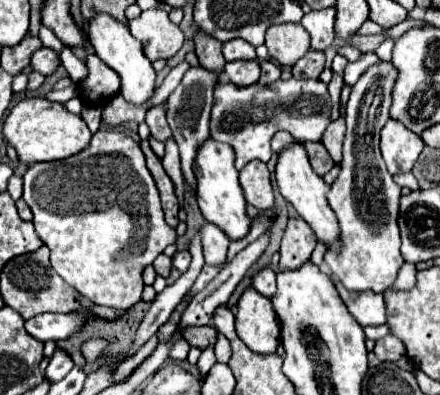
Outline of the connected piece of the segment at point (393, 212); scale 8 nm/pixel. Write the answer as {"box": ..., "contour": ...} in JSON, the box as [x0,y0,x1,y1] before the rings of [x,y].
{"box":[324,61,404,293],"contour":[[[380,61],[370,67],[350,91],[346,107],[346,139],[342,149],[342,165],[336,181],[328,193],[328,205],[336,213],[340,225],[340,249],[338,253],[326,249],[324,263],[352,291],[376,291],[384,293],[394,281],[404,259],[400,255],[400,187],[388,173],[384,159],[380,157],[380,129],[390,119],[388,109],[392,103],[392,85],[396,81],[396,69],[390,63]]]}

